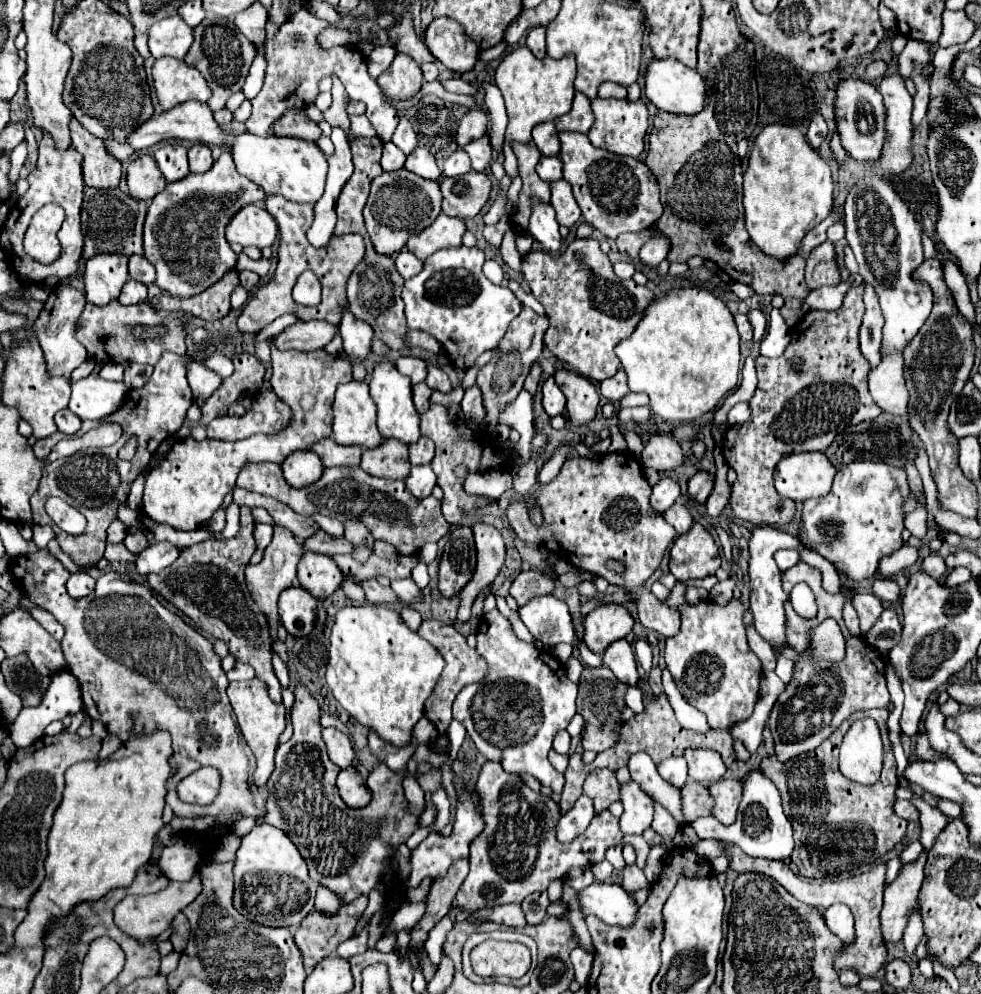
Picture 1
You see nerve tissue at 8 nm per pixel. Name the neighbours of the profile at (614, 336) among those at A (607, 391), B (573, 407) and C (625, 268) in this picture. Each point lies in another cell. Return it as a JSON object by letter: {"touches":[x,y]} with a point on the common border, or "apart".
{"A":{"touches":[609,377]},"B":{"touches":[582,375]},"C":{"touches":[615,273]}}

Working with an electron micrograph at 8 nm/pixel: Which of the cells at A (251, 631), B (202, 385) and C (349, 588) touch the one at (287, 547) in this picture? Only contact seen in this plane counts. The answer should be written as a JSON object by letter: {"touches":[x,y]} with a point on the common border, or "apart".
{"A":{"touches":[259,608]},"B":"apart","C":"apart"}

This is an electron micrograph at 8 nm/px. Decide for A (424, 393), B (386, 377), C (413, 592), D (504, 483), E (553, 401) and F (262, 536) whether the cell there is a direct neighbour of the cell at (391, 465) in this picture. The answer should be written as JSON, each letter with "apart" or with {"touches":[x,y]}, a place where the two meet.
{"A":"apart","B":{"touches":[396,440]},"C":"apart","D":"apart","E":"apart","F":"apart"}

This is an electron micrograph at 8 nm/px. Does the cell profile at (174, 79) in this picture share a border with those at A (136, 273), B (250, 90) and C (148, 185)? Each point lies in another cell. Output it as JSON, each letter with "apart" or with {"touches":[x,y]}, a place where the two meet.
{"A":"apart","B":"apart","C":"apart"}

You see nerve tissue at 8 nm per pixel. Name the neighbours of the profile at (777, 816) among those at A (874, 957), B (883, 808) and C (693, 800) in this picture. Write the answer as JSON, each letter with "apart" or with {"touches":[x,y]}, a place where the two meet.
{"A":{"touches":[752,855]},"B":{"touches":[779,795]},"C":{"touches":[699,817]}}

